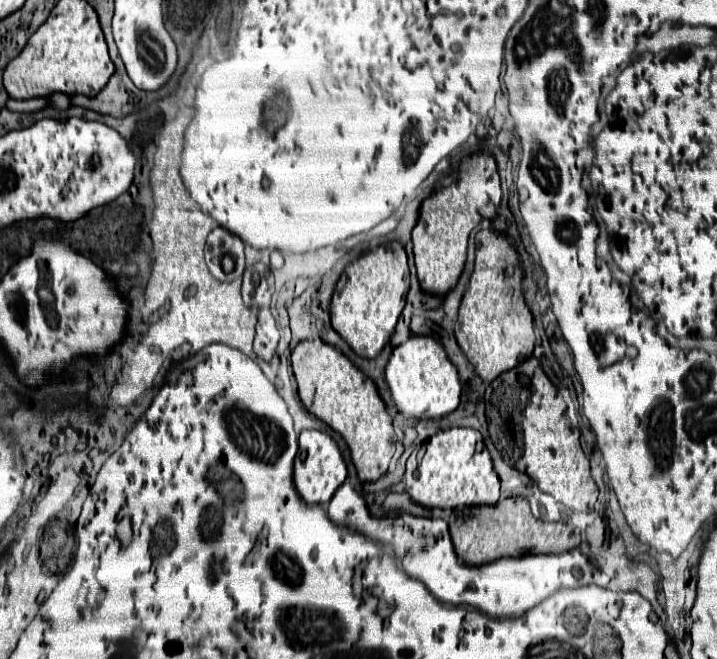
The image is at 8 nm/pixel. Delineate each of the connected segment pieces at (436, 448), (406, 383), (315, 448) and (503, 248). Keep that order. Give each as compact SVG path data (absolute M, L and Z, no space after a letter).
M449 427L449 429L441 429L441 431L437 431L433 437L431 437L426 444L426 452L422 458L420 464L417 464L416 452L418 447L412 452L409 456L405 473L404 473L404 482L405 482L405 490L411 498L417 502L421 503L421 505L425 505L425 507L439 507L439 509L455 509L455 507L463 507L463 506L472 506L472 505L495 505L499 500L499 477L497 473L493 471L493 463L491 463L491 457L489 457L489 451L487 451L487 447L483 445L483 437L481 437L481 433L479 431L475 431L475 429L465 429L465 427Z
M411 335L395 347L385 369L385 379L397 409L415 419L441 419L453 413L461 399L459 373L449 361L443 345L429 335Z
M307 429L299 435L299 453L295 457L295 487L305 503L329 503L333 493L347 479L347 465L337 443L321 431Z
M481 229L475 235L475 245L475 271L459 305L455 337L465 357L475 367L475 373L485 383L491 383L503 371L517 367L521 359L531 357L535 331L531 309L523 297L521 277L507 265L507 261L519 261L509 237L491 229Z

